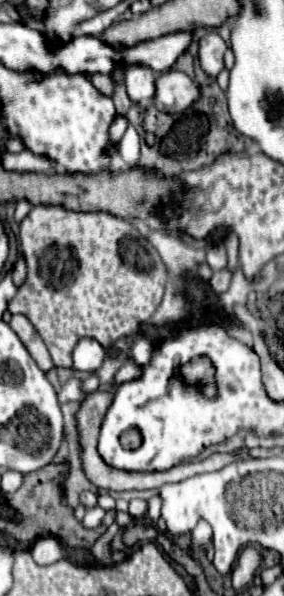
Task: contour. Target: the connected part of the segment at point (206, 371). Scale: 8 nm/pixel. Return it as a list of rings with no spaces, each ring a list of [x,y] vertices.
[[[200,357],[200,359],[192,361],[188,367],[182,369],[182,375],[190,385],[200,387],[204,391],[204,395],[208,395],[208,397],[216,395],[214,369],[212,369],[212,365],[210,365],[210,361],[206,357]]]

